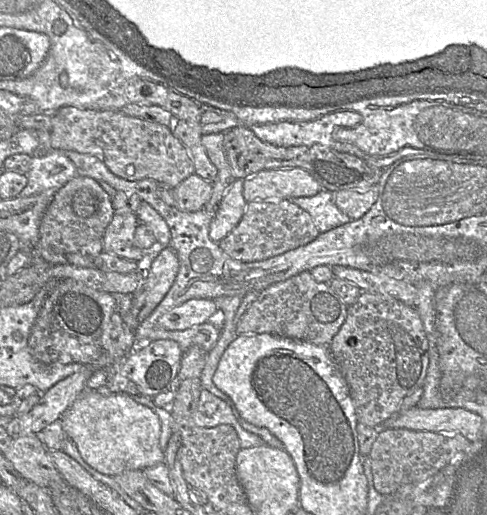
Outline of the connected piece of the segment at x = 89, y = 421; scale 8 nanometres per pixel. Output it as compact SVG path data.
M87 389L64 413L60 423L66 438L77 446L84 461L104 475L114 477L126 471L144 470L164 463L165 452L159 444L161 424L158 416L128 394Z

